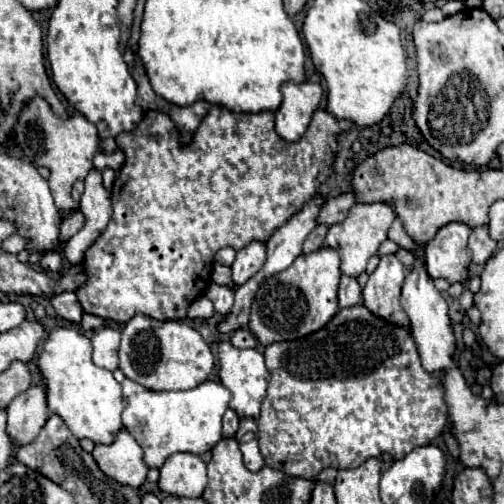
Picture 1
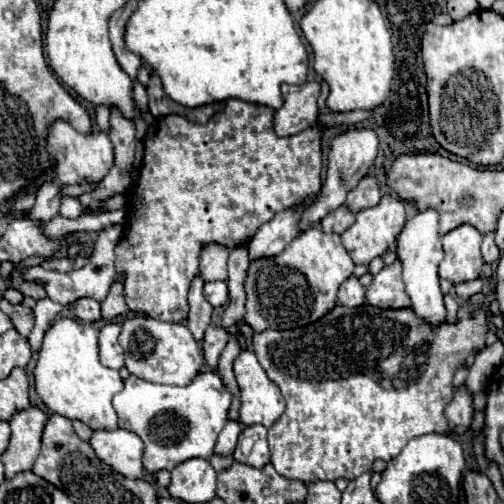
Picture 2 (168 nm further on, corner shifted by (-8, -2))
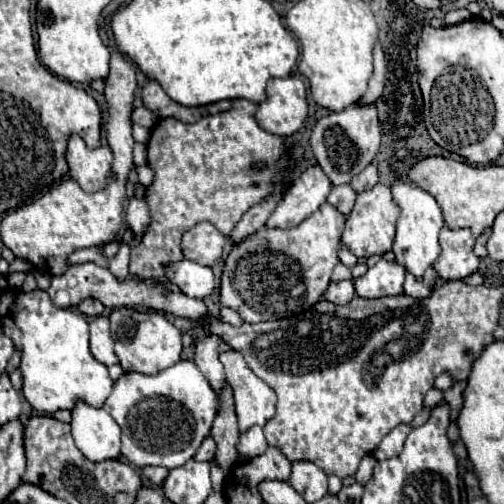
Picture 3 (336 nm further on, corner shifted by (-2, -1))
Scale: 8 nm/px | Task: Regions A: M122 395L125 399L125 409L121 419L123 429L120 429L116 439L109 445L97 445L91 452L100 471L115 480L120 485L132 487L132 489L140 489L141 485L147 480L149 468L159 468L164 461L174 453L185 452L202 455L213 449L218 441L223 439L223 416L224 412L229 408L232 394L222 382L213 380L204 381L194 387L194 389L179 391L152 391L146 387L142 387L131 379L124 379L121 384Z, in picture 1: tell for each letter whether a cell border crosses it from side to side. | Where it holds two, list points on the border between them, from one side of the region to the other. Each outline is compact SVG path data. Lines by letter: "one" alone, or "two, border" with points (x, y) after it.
A: two, border (124, 427), (143, 450), (143, 460), (148, 468)

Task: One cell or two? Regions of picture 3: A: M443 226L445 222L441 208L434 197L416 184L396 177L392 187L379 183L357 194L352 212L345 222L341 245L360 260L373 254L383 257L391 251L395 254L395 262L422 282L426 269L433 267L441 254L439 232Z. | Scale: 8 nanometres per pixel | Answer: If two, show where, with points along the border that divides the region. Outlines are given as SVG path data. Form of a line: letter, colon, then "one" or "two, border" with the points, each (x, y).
A: two, border (391, 187), (390, 191), (393, 201), (400, 209), (395, 221), (391, 250)

